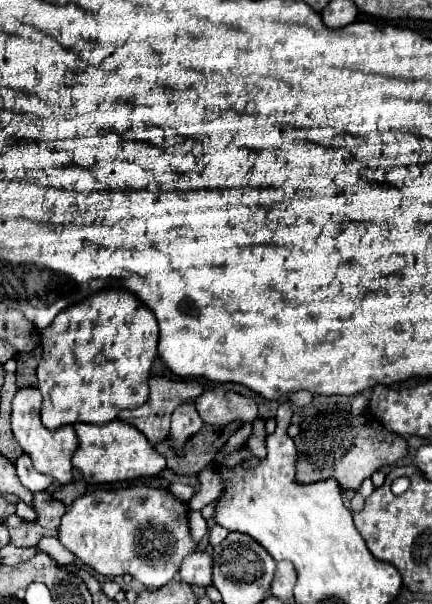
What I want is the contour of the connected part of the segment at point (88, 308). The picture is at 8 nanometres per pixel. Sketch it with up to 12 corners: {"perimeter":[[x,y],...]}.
{"perimeter":[[99,292],[41,330],[49,430],[143,406],[155,314]]}

